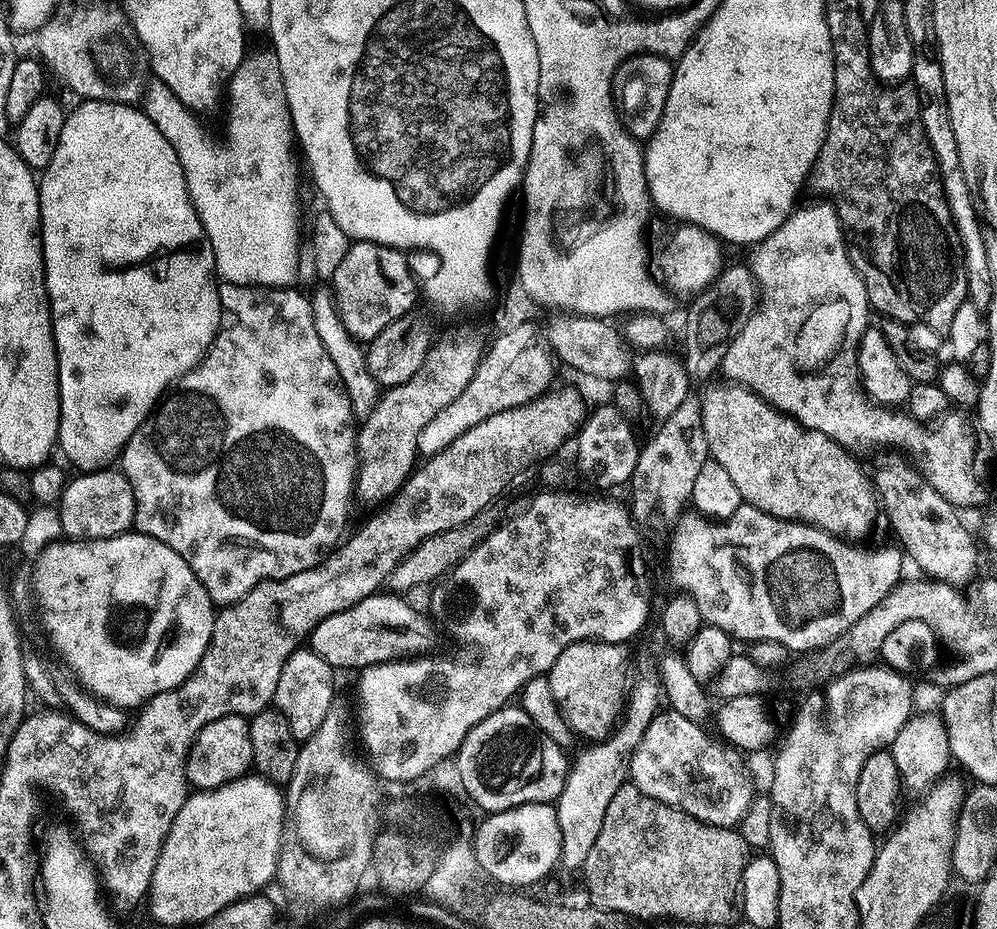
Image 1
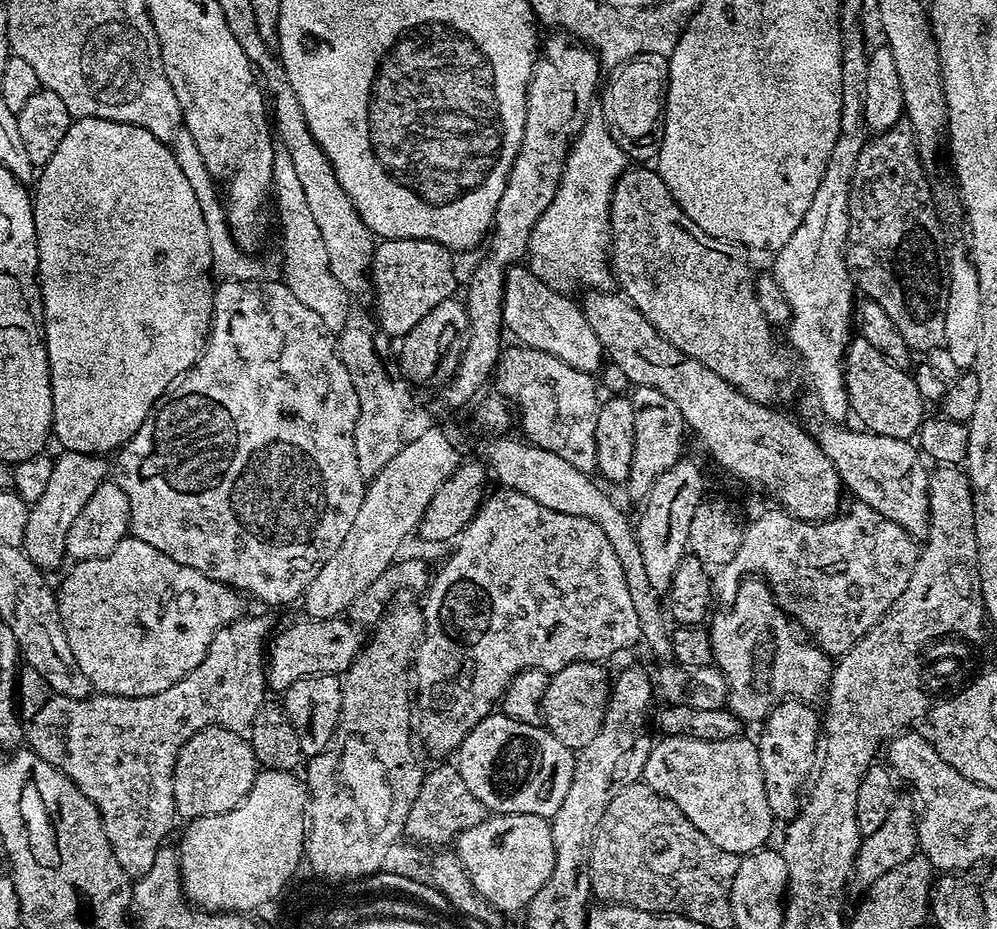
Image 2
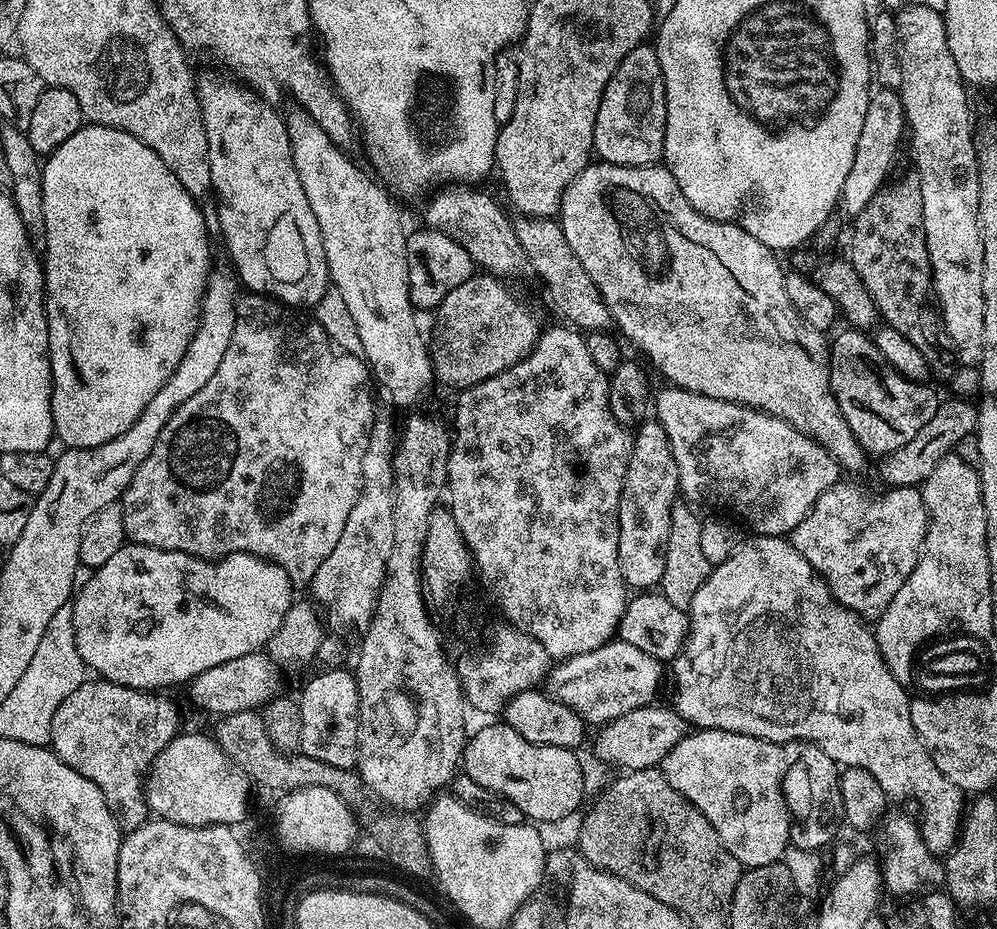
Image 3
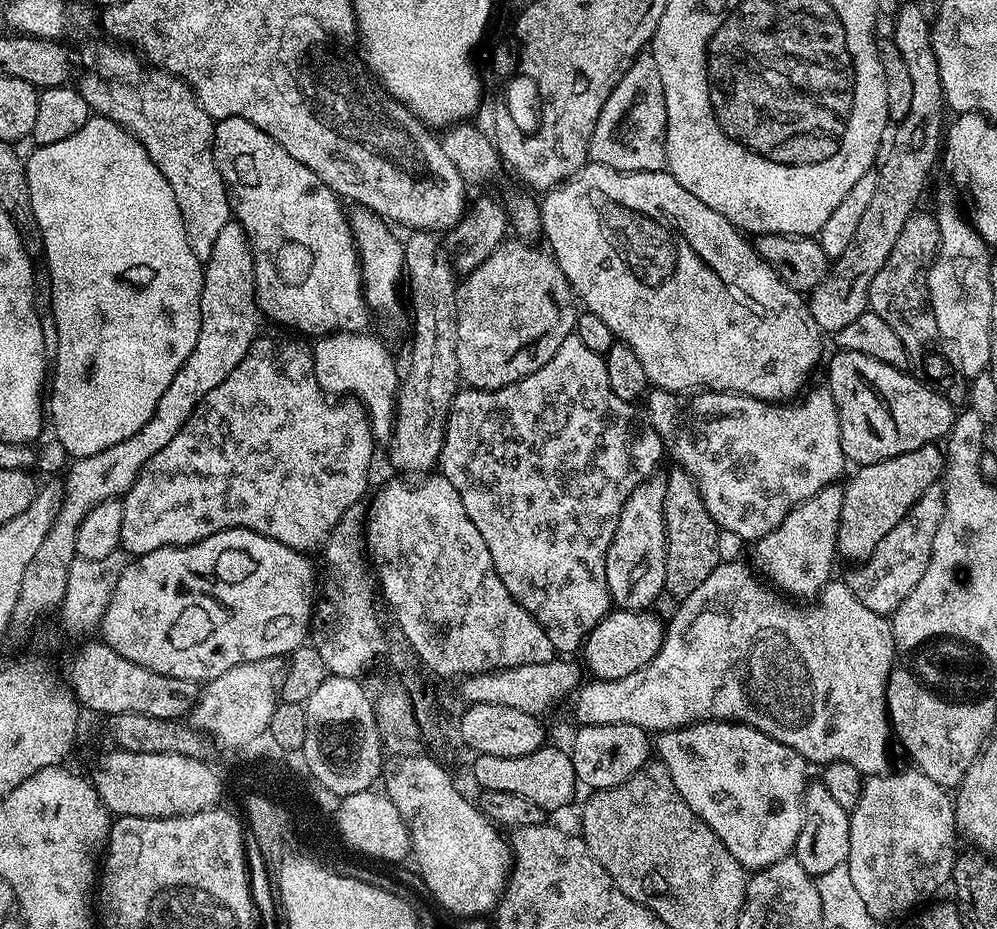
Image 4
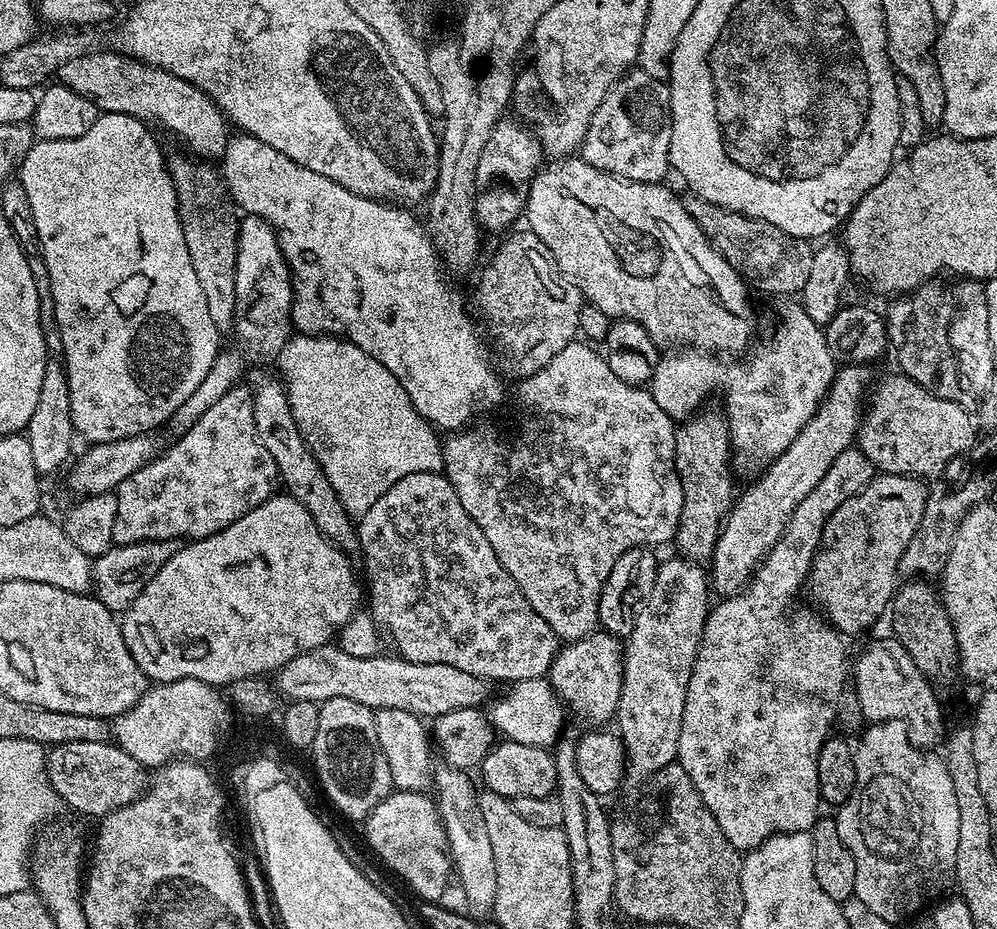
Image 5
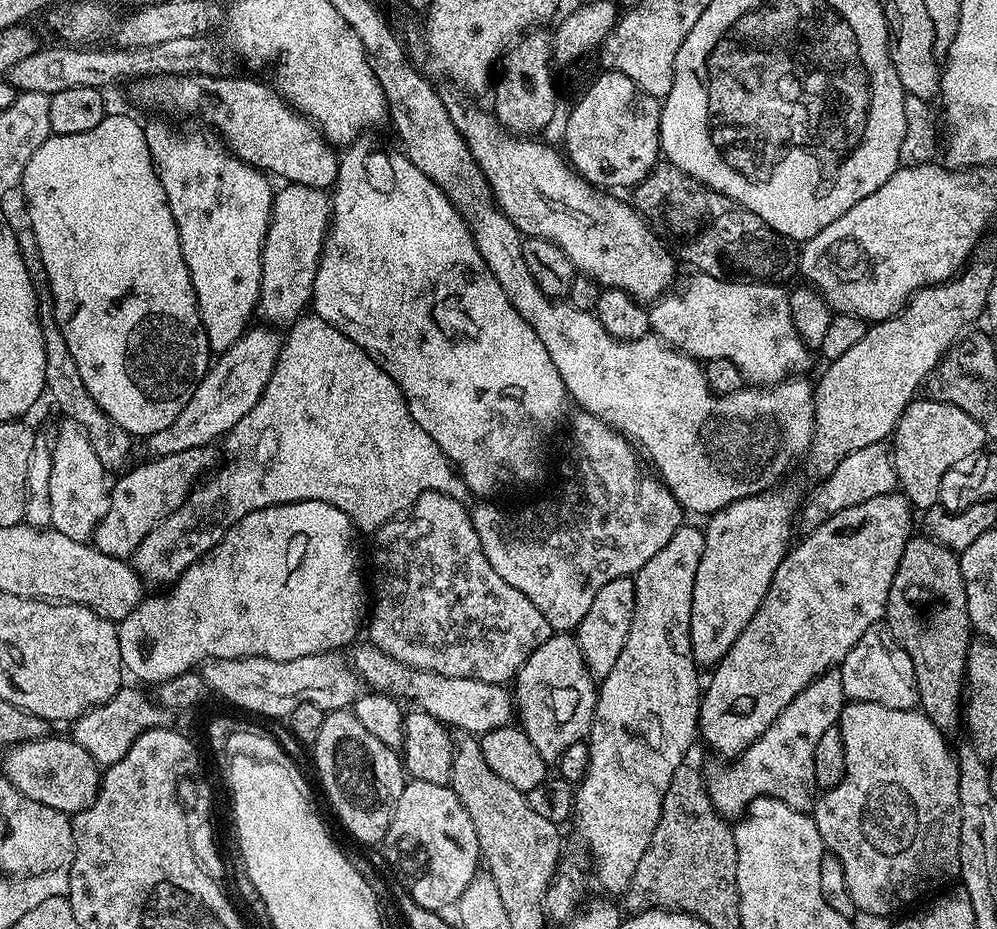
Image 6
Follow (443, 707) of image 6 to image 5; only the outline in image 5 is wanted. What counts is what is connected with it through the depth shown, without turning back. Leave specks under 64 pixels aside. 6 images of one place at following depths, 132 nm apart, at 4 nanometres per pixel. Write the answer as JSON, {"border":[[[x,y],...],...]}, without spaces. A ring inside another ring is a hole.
{"border":[[[517,680],[509,688],[512,688],[509,692],[502,693],[496,701],[493,699],[487,705],[486,715],[491,720],[493,729],[503,739],[522,742],[522,746],[551,749],[561,739],[563,732],[560,731],[564,728],[564,715],[566,716],[564,702],[553,692],[551,680]]]}

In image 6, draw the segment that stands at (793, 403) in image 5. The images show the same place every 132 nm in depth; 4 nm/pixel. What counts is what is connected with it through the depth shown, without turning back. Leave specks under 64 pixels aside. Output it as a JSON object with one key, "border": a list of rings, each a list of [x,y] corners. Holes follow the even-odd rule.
{"border":[[[703,274],[693,277],[681,292],[669,291],[648,308],[651,331],[668,347],[701,362],[730,358],[752,386],[781,384],[811,366],[813,353],[794,330],[787,287],[767,282],[731,284],[728,278]]]}

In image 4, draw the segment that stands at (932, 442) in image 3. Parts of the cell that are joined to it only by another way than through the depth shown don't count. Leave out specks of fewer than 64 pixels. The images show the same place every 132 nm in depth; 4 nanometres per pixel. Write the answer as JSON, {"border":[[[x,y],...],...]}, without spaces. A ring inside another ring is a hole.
{"border":[[[927,444],[882,462],[861,464],[852,477],[847,477],[836,539],[836,551],[843,559],[845,556],[855,562],[867,560],[878,542],[882,542],[882,538],[886,538],[886,534],[890,534],[890,530],[894,530],[894,526],[898,526],[898,522],[902,522],[902,518],[906,518],[906,514],[921,500],[924,491],[943,477],[946,456],[938,449],[936,444]]]}

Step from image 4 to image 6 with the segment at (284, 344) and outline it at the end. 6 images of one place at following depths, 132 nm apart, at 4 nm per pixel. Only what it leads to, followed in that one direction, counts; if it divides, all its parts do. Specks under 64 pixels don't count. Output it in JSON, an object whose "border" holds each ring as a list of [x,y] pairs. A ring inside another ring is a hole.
{"border":[[[208,448],[182,450],[178,454],[149,459],[149,464],[140,464],[137,468],[129,467],[119,477],[121,480],[111,485],[106,518],[98,522],[92,535],[94,547],[110,558],[127,561],[132,557],[146,534],[150,534],[150,530],[154,530],[167,516],[174,514],[174,510],[182,507],[201,477],[213,467],[210,453]]]}

